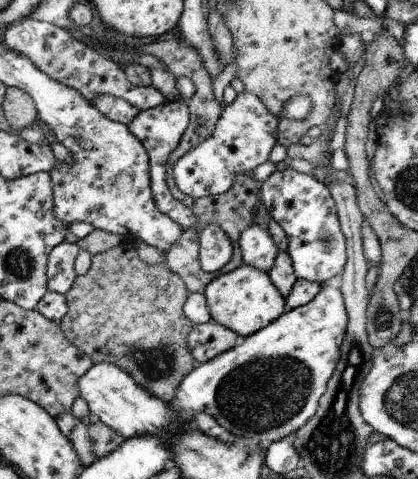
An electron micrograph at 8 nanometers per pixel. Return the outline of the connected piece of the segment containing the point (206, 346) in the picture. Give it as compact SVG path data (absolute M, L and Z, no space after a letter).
M211 319L208 323L193 326L188 345L195 361L203 364L232 349L239 341L237 333Z

